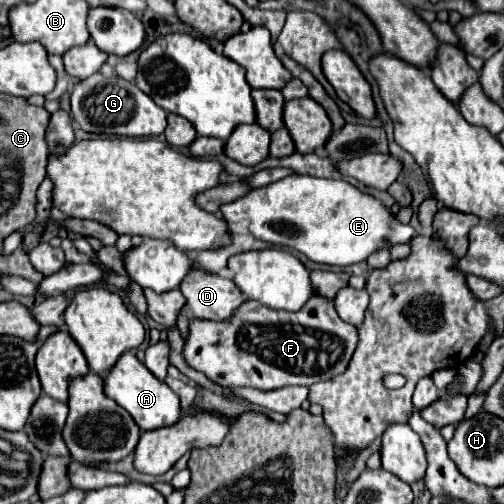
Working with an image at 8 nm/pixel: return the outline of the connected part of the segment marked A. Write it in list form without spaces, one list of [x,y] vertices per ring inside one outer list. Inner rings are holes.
[[[131,352],[127,356],[121,356],[119,364],[115,364],[115,368],[111,368],[109,376],[105,376],[103,380],[105,380],[105,394],[113,398],[117,404],[121,404],[133,416],[133,420],[141,430],[157,430],[163,426],[173,426],[183,416],[179,396],[163,380],[155,378],[145,368],[145,364],[139,362]]]

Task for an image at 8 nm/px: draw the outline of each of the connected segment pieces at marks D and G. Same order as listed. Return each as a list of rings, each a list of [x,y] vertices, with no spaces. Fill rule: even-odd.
[[[191,268],[179,286],[187,308],[197,318],[225,320],[243,302],[241,290],[227,278],[205,268]]]
[[[97,74],[77,84],[71,92],[71,112],[75,120],[75,130],[81,128],[93,134],[147,138],[147,136],[159,136],[167,128],[167,114],[147,94],[135,88],[133,82],[127,82],[119,76],[107,78],[103,74]]]

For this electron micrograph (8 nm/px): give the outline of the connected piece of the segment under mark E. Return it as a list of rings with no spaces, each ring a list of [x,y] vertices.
[[[301,174],[249,190],[239,200],[223,204],[221,214],[225,222],[245,222],[247,230],[259,240],[297,250],[309,260],[337,266],[367,260],[383,242],[393,246],[397,242],[409,242],[415,236],[411,226],[399,224],[389,208],[373,196],[359,192],[349,182]]]

